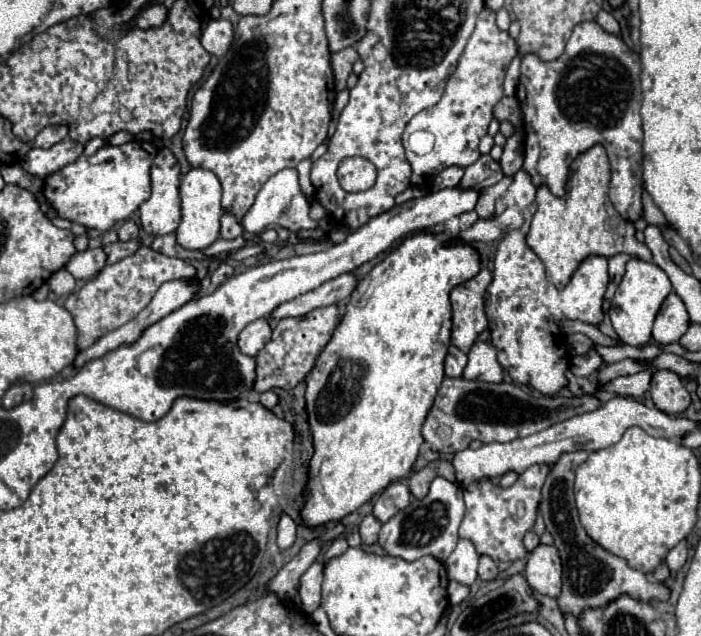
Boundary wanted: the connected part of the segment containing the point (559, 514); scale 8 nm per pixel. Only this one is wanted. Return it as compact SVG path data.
M587 452L563 454L545 480L543 496L541 496L541 504L539 504L547 532L553 536L555 548L561 552L561 560L563 560L563 592L557 598L561 612L571 612L573 616L579 616L579 612L583 612L585 608L603 606L625 592L639 602L649 602L651 598L667 600L669 590L663 584L653 584L653 582L649 584L649 580L643 572L629 568L623 558L619 558L611 552L605 552L583 530L579 516L577 516L577 508L575 508L573 478L575 478L577 466L583 464L585 460L587 460Z

